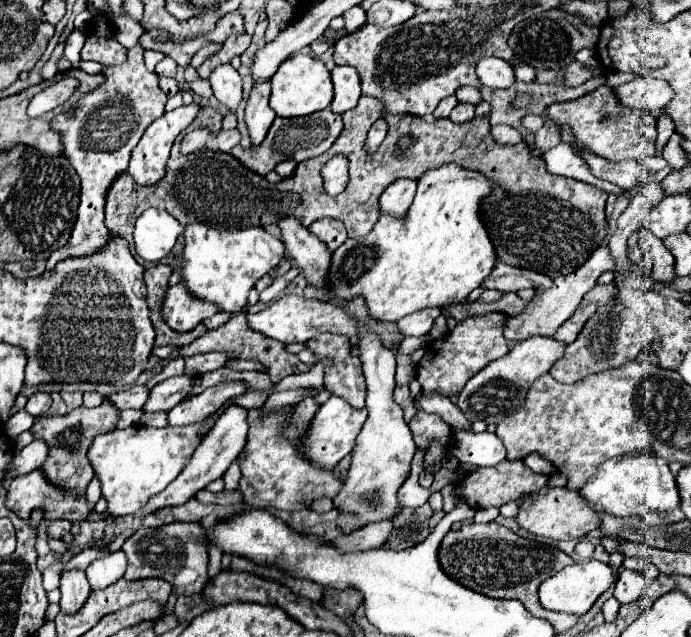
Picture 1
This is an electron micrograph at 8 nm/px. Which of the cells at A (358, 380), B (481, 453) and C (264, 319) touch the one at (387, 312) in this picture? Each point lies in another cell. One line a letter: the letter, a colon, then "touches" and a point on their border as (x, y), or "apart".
A: apart
B: apart
C: touches (320, 300)

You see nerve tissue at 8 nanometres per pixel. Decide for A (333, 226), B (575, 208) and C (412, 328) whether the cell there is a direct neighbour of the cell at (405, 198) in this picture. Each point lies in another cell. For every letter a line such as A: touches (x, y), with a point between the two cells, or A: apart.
A: apart
B: touches (388, 186)
C: apart

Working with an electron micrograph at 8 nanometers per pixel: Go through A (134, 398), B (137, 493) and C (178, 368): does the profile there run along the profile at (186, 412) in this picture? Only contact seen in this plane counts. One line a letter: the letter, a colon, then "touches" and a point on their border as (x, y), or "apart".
A: apart
B: touches (185, 425)
C: apart

